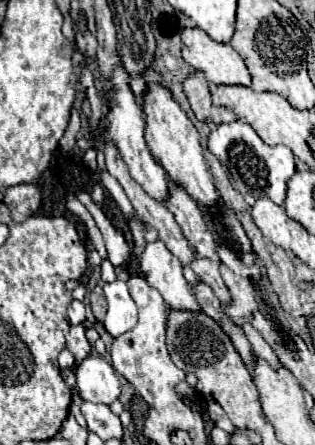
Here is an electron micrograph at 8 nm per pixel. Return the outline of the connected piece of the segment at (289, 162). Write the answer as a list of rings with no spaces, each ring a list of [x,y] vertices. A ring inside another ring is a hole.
[[[234,120],[230,124],[216,126],[208,136],[208,150],[220,160],[220,164],[230,172],[232,186],[238,192],[248,192],[254,198],[270,198],[276,204],[284,204],[286,198],[286,182],[294,174],[294,154],[284,144],[268,146],[250,124],[244,120]]]

